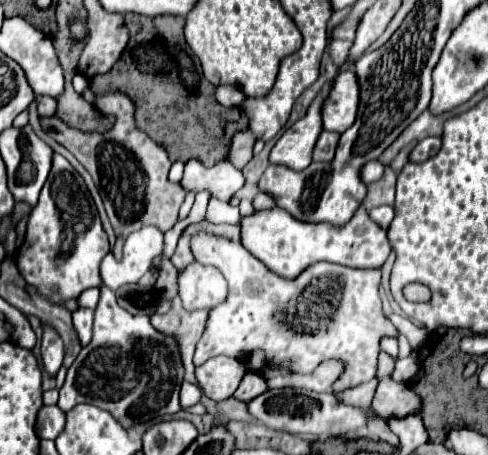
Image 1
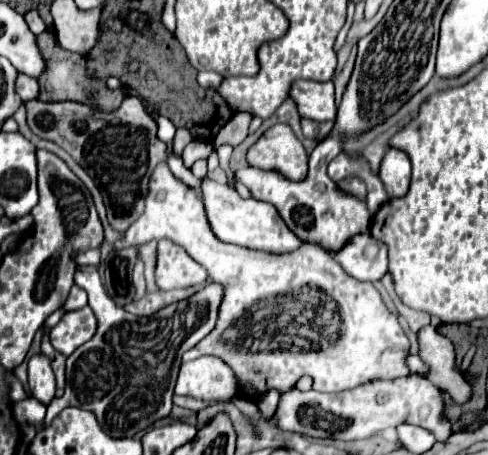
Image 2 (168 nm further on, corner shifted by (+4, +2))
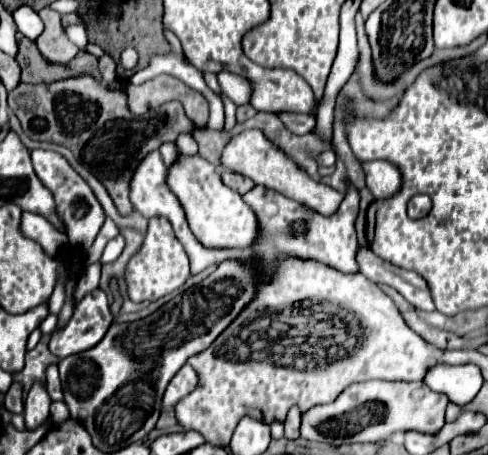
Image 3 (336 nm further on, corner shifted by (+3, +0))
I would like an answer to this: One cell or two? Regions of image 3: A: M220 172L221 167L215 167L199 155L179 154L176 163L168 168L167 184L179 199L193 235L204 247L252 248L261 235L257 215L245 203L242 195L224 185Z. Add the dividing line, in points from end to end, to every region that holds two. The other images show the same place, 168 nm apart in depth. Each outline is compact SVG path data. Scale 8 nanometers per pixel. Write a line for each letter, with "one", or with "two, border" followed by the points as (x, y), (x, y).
A: one

